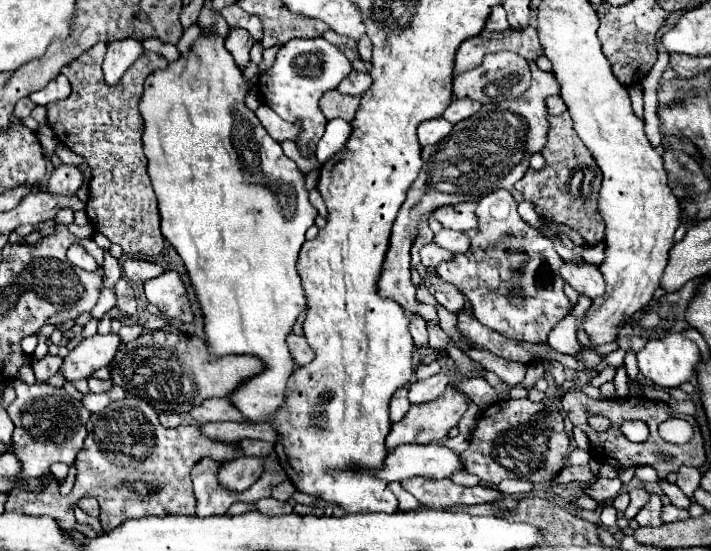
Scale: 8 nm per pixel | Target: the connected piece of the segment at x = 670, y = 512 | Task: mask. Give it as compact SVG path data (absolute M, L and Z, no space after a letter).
M672 504L662 508L662 516L666 516L666 518L662 518L662 522L676 522L676 520L688 520L690 518L688 510L680 510L680 508L672 506Z

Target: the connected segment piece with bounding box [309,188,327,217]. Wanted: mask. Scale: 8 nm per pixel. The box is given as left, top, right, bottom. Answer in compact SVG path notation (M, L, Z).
M314 188L313 190L310 191L309 200L310 200L311 204L318 211L318 214L323 217L326 217L326 215L327 215L326 204L322 198L320 192L317 190L317 188Z

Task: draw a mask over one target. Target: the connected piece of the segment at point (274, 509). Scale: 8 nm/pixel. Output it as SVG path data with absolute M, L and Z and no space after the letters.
M260 498L258 502L254 502L254 508L256 508L260 514L266 514L266 516L290 514L290 512L294 510L288 502L280 502L280 500L274 500L274 498Z

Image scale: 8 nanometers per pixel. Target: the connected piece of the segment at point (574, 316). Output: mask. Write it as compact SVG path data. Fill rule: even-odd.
M580 296L576 306L572 308L572 312L548 334L548 344L554 350L564 352L564 354L578 354L582 350L582 346L576 338L576 332L582 326L582 320L584 320L590 304L592 304L592 300L588 300L586 296Z

